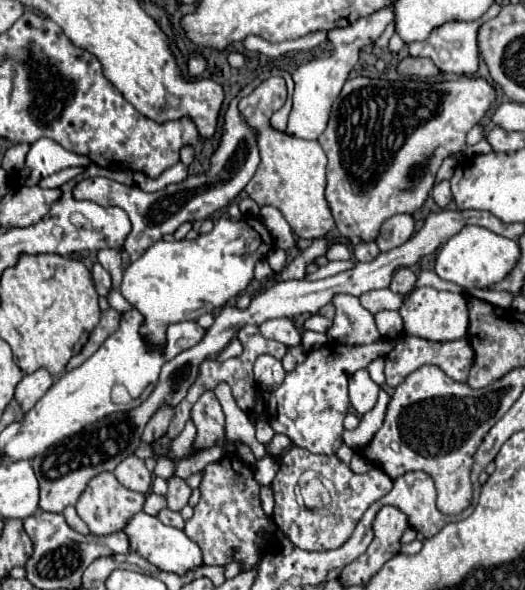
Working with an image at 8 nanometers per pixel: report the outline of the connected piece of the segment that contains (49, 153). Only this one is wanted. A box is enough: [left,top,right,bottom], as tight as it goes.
[19,137,91,185]

